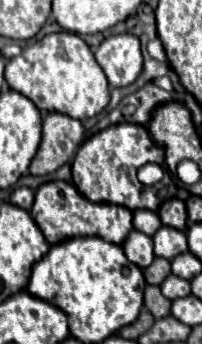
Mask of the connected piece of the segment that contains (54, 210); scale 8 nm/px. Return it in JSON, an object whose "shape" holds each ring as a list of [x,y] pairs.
{"shape":[[[61,180],[45,182],[39,186],[39,190],[35,192],[35,204],[31,208],[31,216],[39,224],[49,244],[57,244],[65,238],[75,238],[75,236],[99,236],[107,242],[121,244],[125,236],[133,230],[131,210],[127,210],[125,206],[117,206],[117,204],[89,202],[85,200],[85,196],[77,192],[73,184],[61,182]]]}

